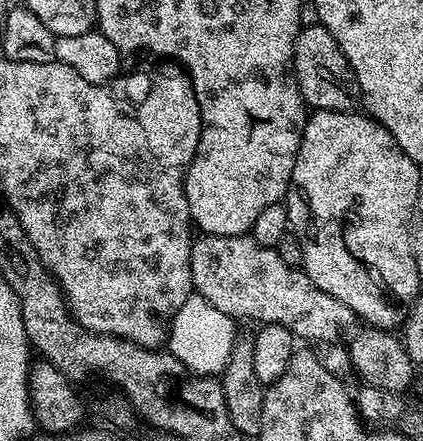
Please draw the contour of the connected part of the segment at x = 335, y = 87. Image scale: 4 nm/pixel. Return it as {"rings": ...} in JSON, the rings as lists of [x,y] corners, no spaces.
{"rings":[[[320,22],[304,25],[298,32],[293,43],[293,75],[297,77],[297,89],[301,91],[301,97],[310,109],[322,112],[351,112],[362,103],[361,87],[356,74],[351,70],[343,50],[339,50],[333,35]]]}

